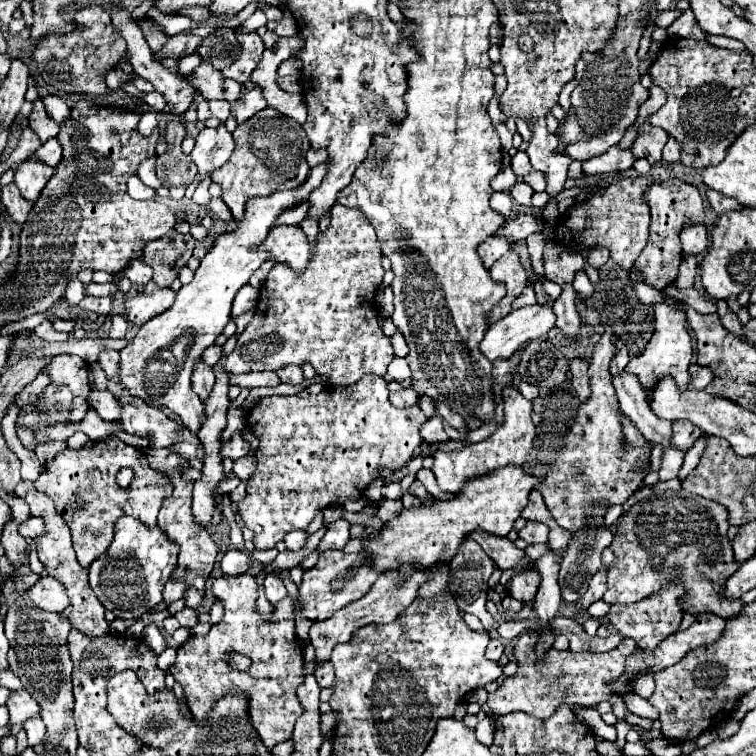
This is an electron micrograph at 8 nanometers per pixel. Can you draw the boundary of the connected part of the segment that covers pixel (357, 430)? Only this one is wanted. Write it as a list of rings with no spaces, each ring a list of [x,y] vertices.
[[[362,377],[362,381],[334,389],[328,387],[312,399],[264,397],[248,411],[248,429],[260,439],[256,451],[256,473],[248,481],[246,497],[238,509],[248,529],[254,531],[256,549],[272,549],[292,529],[306,529],[314,515],[330,505],[342,505],[350,497],[360,497],[376,479],[380,469],[402,469],[420,447],[420,427],[426,415],[418,405],[396,409],[388,401],[386,381],[382,377]]]

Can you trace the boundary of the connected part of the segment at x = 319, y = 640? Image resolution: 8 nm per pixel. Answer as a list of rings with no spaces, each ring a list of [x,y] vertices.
[[[416,569],[412,571],[408,577],[402,575],[402,571],[388,571],[386,575],[382,575],[372,589],[358,601],[346,605],[344,609],[340,609],[338,613],[334,613],[334,617],[326,619],[326,621],[314,621],[310,627],[310,643],[316,647],[316,655],[318,661],[316,663],[324,663],[330,659],[332,647],[338,643],[346,643],[350,641],[352,633],[358,631],[362,625],[370,625],[370,623],[392,623],[418,595],[418,589],[424,581],[430,579],[430,569]]]

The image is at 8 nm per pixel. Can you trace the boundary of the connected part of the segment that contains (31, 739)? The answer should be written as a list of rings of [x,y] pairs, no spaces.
[[[38,717],[38,719],[28,719],[28,721],[24,723],[24,729],[26,729],[26,733],[28,733],[28,745],[30,745],[30,747],[42,745],[44,735],[46,735],[46,727],[44,727],[44,723],[42,723],[40,717]]]

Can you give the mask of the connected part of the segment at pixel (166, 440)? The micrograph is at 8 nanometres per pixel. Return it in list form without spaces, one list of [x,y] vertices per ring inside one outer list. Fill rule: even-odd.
[[[108,381],[108,391],[120,401],[124,413],[120,417],[120,423],[124,427],[126,433],[130,435],[138,435],[138,437],[146,437],[150,441],[150,447],[168,447],[170,451],[186,457],[186,459],[200,459],[204,455],[204,449],[202,449],[202,443],[198,441],[198,437],[194,437],[186,427],[182,427],[180,423],[168,419],[160,409],[152,407],[152,405],[146,405],[146,401],[138,399],[138,397],[132,397],[130,393],[126,393],[126,389],[120,387],[118,381]]]

